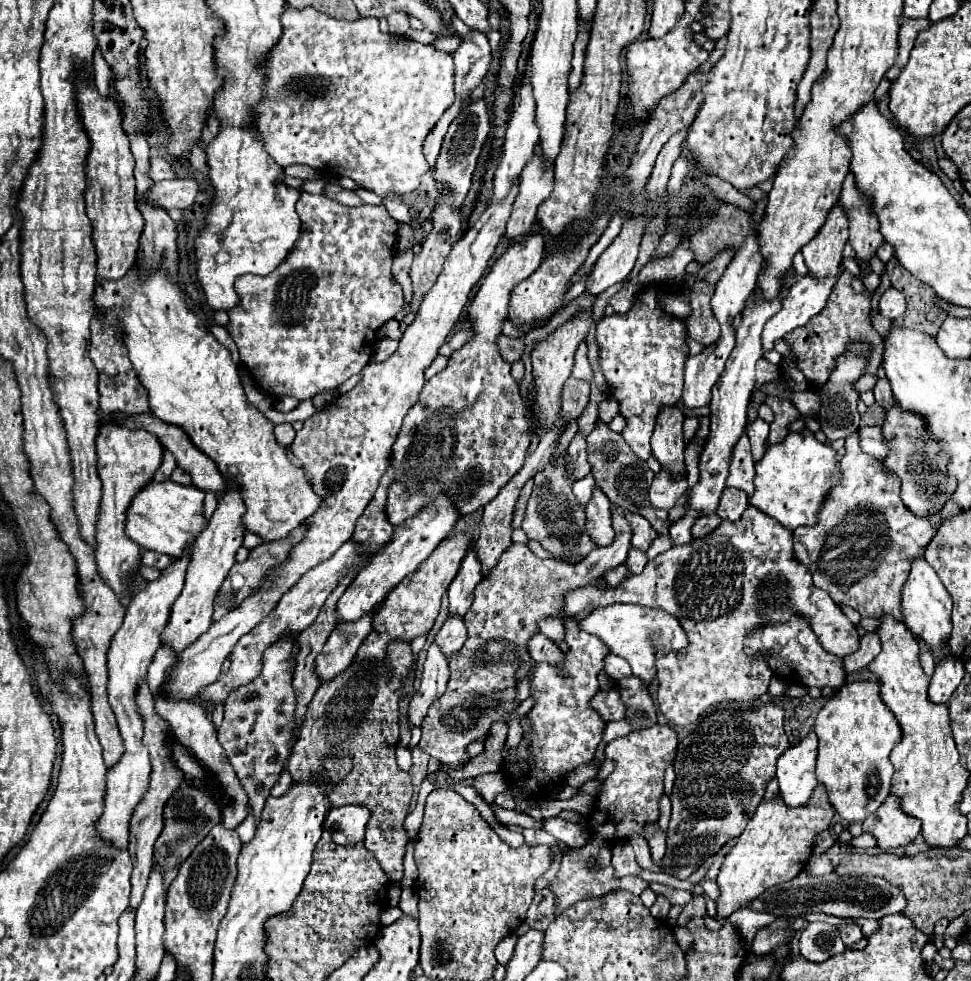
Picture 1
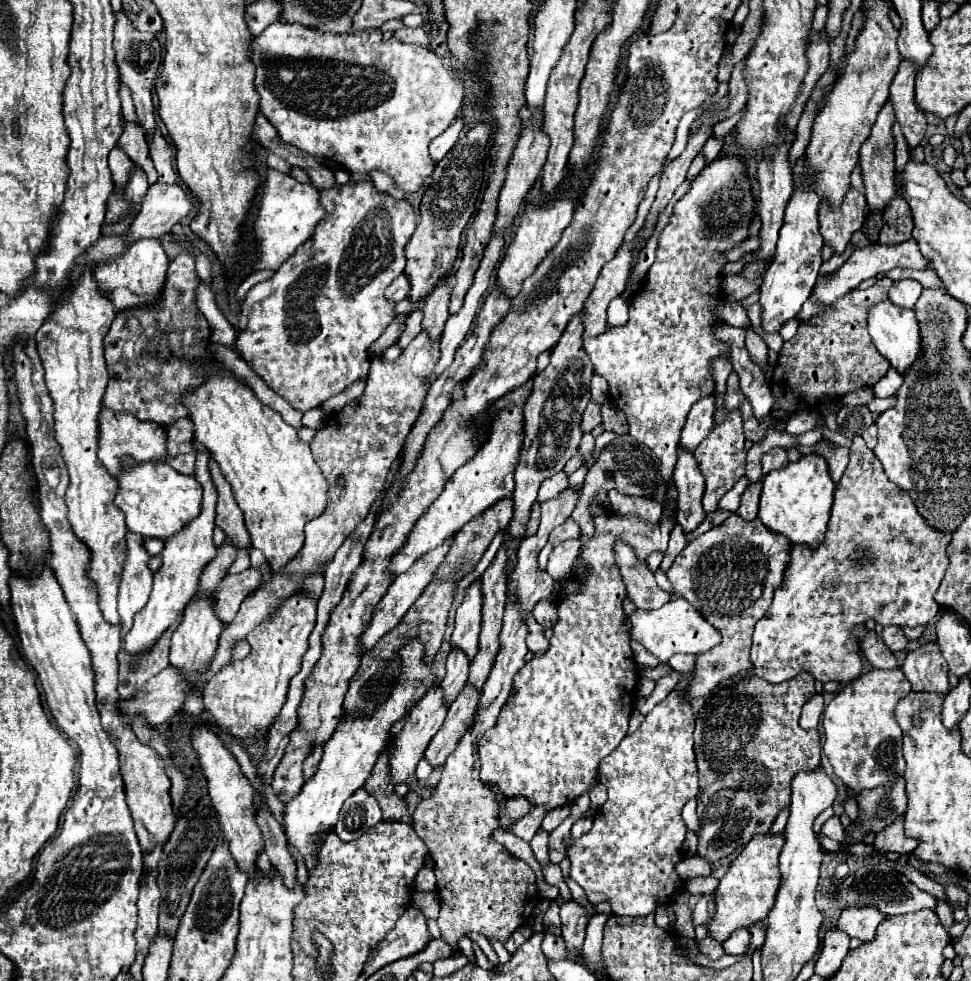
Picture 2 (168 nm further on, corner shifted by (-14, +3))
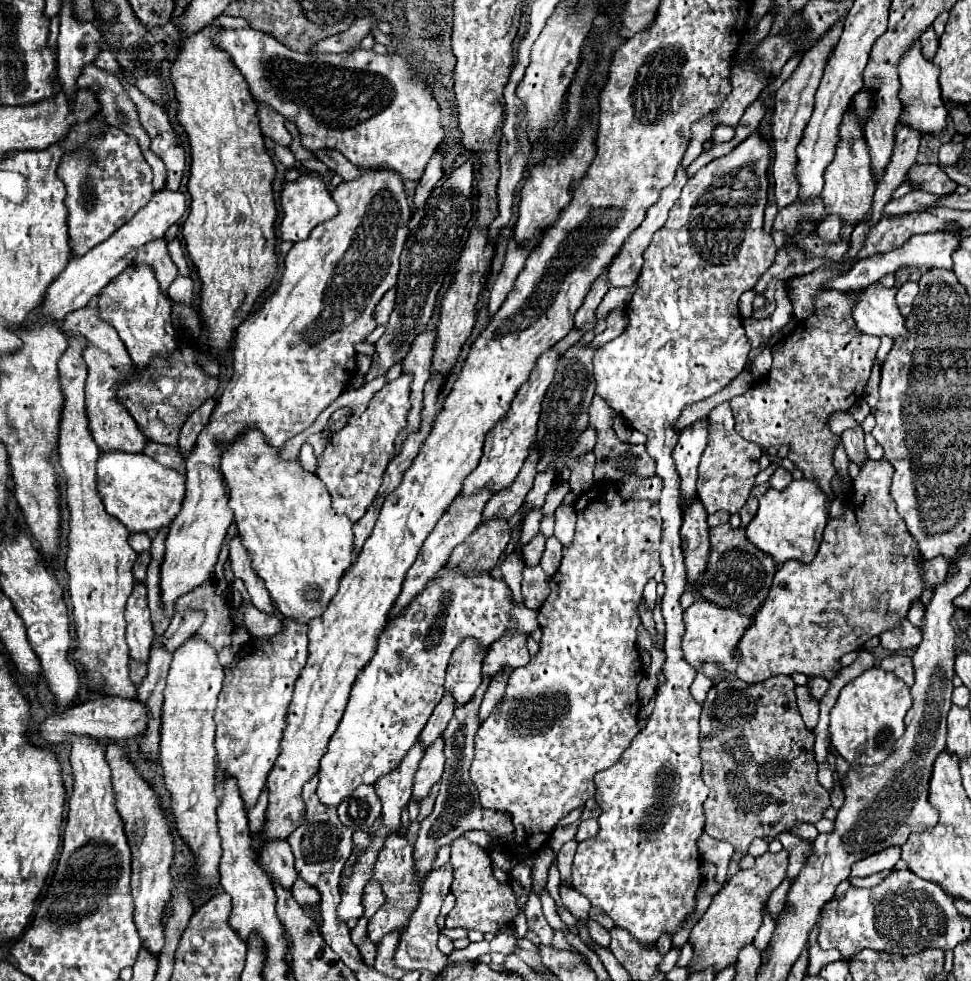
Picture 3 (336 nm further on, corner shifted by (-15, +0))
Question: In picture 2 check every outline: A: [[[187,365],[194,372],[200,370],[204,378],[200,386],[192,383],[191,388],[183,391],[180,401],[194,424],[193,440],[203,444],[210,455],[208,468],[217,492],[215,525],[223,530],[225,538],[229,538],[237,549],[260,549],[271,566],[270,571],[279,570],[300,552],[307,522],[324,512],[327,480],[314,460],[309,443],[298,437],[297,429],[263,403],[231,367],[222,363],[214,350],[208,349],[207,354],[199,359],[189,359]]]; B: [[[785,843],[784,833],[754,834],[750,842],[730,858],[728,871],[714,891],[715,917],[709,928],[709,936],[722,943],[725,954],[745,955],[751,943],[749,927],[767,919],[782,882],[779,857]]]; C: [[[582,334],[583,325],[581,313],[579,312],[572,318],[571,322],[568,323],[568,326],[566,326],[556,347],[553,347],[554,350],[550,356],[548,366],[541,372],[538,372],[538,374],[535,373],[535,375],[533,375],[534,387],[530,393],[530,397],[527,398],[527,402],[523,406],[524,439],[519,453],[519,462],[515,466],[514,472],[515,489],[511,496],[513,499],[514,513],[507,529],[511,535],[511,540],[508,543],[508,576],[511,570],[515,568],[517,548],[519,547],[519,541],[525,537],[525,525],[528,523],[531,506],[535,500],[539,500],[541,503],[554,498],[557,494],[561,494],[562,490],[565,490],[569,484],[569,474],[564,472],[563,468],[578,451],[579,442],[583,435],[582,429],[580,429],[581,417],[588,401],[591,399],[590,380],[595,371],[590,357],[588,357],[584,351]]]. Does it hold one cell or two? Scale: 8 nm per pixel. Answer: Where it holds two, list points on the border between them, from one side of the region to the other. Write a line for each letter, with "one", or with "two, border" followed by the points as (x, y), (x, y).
A: two, border (210, 457), (214, 460), (222, 476), (231, 487), (235, 502), (241, 510), (251, 546)
B: two, border (748, 927), (739, 926), (721, 942)
C: two, border (563, 469), (547, 477), (540, 484), (536, 494), (537, 499)

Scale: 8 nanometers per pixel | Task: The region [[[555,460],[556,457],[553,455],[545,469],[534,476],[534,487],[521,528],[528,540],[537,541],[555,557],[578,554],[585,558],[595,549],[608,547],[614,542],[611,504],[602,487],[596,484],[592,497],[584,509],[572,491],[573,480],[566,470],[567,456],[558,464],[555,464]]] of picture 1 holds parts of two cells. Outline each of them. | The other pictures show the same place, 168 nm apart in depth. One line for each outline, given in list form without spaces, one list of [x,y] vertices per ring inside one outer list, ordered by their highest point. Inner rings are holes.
[[[553,455],[545,469],[534,476],[534,487],[521,528],[528,540],[537,541],[555,557],[578,554],[585,558],[597,549],[597,545],[584,528],[585,509],[572,491],[573,480],[566,470],[567,456],[564,456],[558,464],[555,464],[555,460],[556,457]]]
[[[596,484],[592,497],[585,508],[586,522],[584,528],[591,536],[597,548],[612,545],[615,531],[612,527],[611,504],[608,497],[604,495],[602,487]]]

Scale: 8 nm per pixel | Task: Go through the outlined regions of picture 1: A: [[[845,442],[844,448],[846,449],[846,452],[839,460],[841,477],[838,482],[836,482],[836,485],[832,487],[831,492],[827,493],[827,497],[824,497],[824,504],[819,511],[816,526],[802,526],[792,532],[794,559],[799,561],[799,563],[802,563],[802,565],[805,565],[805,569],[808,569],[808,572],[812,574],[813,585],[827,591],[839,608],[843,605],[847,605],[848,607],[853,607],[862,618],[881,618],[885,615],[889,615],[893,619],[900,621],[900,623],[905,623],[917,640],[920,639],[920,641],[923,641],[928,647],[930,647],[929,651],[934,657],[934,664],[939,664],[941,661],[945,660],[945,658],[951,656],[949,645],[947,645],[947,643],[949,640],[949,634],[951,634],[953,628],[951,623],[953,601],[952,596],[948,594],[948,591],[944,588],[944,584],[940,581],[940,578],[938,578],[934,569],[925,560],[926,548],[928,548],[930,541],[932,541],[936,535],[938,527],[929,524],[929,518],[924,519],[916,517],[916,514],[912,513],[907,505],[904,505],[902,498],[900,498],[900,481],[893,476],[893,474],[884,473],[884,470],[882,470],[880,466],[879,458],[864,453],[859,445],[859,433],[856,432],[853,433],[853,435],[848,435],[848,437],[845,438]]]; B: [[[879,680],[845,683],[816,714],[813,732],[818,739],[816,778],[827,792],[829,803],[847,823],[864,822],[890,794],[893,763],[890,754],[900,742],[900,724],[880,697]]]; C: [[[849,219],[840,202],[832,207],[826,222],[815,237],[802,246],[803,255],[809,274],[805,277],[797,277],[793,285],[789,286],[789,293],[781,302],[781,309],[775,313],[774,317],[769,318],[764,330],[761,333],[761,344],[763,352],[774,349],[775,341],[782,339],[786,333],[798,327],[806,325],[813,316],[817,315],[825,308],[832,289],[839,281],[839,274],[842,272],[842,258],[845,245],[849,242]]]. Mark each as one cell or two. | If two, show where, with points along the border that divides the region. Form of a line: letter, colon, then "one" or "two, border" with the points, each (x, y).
A: two, border (924, 558), (918, 557), (912, 563), (900, 593), (900, 613), (905, 622)
B: one
C: two, border (808, 275), (815, 276), (818, 279), (826, 276), (838, 276)

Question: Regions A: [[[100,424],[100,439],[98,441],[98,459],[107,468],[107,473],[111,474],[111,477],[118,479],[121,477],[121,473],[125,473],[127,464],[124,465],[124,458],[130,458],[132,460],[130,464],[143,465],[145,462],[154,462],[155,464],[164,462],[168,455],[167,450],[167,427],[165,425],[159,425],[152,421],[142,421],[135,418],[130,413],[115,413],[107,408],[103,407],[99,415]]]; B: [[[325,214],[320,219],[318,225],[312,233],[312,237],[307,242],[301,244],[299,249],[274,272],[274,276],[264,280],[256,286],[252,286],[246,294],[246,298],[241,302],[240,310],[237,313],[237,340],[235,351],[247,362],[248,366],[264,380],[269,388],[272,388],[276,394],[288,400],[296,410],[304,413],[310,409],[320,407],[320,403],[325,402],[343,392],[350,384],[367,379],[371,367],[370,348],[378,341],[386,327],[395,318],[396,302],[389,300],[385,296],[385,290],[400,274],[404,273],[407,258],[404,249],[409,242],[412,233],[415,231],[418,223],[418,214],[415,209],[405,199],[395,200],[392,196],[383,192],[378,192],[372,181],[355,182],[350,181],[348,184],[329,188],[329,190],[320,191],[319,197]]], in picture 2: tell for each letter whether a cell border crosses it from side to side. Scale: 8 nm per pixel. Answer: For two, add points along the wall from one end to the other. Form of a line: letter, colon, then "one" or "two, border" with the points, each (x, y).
A: one
B: one

